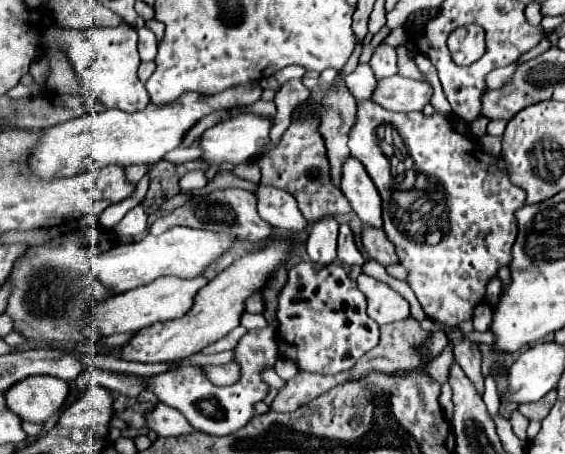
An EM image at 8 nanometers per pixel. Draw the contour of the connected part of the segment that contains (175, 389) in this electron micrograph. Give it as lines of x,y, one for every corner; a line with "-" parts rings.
266,327
266,329
254,329
248,331
238,347
236,347
236,363
242,367
242,377
236,385
230,387
214,387
206,375
202,373
200,367
180,367
156,377
148,377
146,381
146,391
154,393
160,403
166,403
174,409
178,409
194,429
208,433
208,435
218,435
226,437
250,423
254,417
254,405
258,401
264,401
264,397
270,391
270,385
262,381
262,371
266,367
274,367
276,361
280,359
278,343
276,343
276,329

